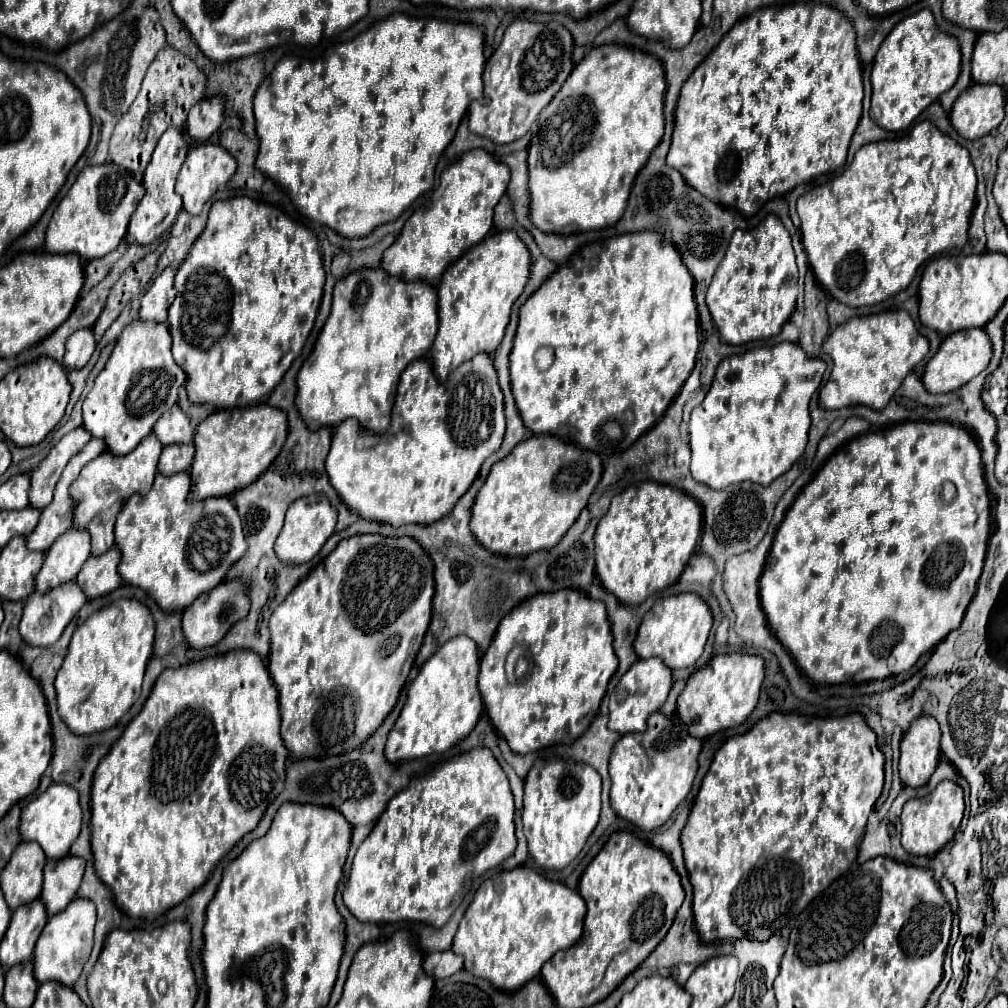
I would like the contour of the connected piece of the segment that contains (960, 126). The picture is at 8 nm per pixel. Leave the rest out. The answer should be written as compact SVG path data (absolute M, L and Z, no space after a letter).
M972 84L952 106L950 120L962 138L982 138L1004 118L1004 90L998 84Z

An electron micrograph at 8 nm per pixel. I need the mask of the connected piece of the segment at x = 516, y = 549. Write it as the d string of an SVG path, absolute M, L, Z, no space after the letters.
M532 436L528 440L522 440L514 448L514 452L510 452L510 456L494 464L490 476L486 478L486 484L478 490L470 520L472 534L478 540L478 544L482 544L488 552L498 556L512 558L512 556L528 556L536 550L550 550L576 522L600 478L602 478L602 462L598 454L590 450L582 450L556 436Z

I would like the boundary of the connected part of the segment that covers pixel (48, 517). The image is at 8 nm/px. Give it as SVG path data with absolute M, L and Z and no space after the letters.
M92 438L90 444L86 444L86 448L74 456L74 460L68 462L68 466L64 468L58 484L56 484L56 492L54 492L54 500L42 510L40 514L40 522L34 528L34 532L26 538L26 546L30 550L36 552L46 552L50 548L50 544L62 536L66 530L70 530L72 524L72 498L70 498L70 484L78 478L82 466L86 462L90 462L92 458L96 458L98 454L102 454L106 450L104 440Z

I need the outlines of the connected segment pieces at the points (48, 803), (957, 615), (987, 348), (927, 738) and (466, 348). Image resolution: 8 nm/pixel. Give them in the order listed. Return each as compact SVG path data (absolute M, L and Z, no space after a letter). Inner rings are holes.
M50 784L46 792L30 800L22 808L20 816L20 836L24 842L38 842L46 852L46 858L60 860L68 854L70 844L78 838L82 824L82 810L78 804L78 792L68 784Z
M907 421L891 424L882 427L878 432L858 436L846 446L842 446L798 494L776 532L764 572L758 580L758 588L760 604L766 612L770 630L776 634L778 642L792 654L798 668L808 680L822 686L832 686L844 682L884 680L888 676L902 674L910 670L922 654L926 654L940 640L944 640L948 632L956 630L962 624L964 612L976 592L990 538L990 498L984 482L980 448L976 444L978 442L970 436L964 426L954 426L948 422ZM946 480L956 484L956 498L950 502L942 498L942 484Z
M970 328L970 330L954 332L942 342L940 350L928 360L922 382L926 390L932 394L954 392L962 388L966 382L970 382L974 376L978 376L982 370L986 370L986 366L990 364L990 358L992 358L992 344L984 328Z
M932 716L916 718L900 744L900 780L904 786L924 786L940 758L940 726Z
M504 230L504 232L494 232L482 240L482 244L476 244L474 248L468 248L450 268L444 272L442 282L438 286L438 320L440 328L432 346L432 368L434 376L438 380L446 380L446 376L458 368L458 364L470 360L470 356L476 356L478 352L494 354L498 344L502 342L506 324L510 320L510 310L516 298L522 294L528 274L530 274L530 252L526 244L518 238L516 232Z

